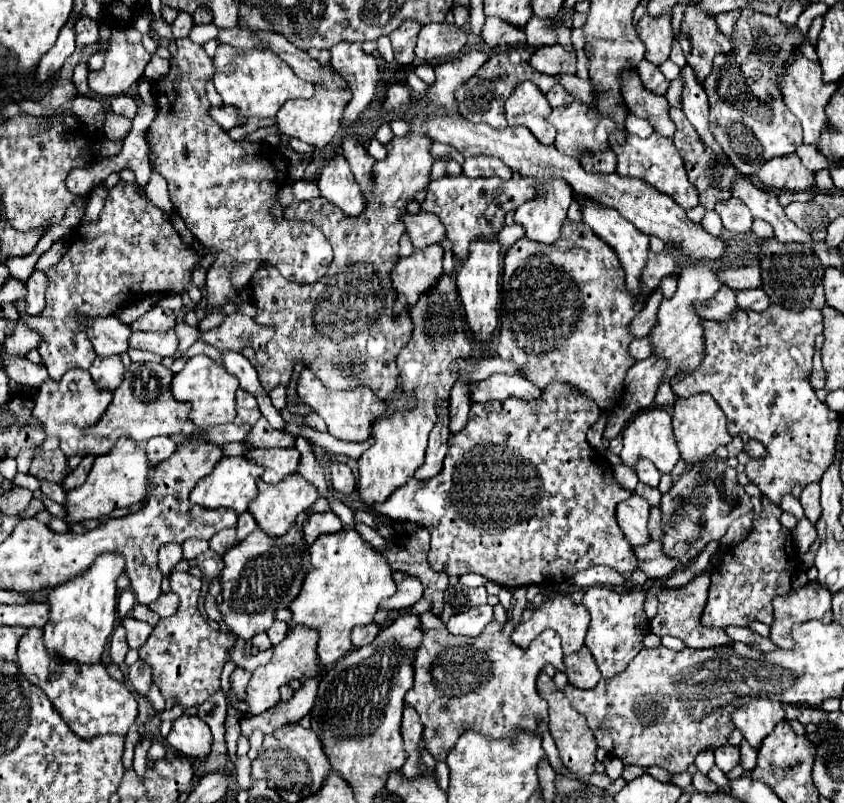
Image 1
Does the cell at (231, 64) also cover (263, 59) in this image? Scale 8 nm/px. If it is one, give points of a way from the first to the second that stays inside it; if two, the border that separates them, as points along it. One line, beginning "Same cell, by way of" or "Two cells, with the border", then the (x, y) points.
Same cell, by way of (247, 62)

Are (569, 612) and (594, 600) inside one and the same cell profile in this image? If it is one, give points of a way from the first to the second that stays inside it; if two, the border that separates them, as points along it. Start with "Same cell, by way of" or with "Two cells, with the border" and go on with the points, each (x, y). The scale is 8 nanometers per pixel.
Two cells, with the border (582, 603), (587, 607), (587, 610), (589, 610), (589, 614), (591, 615), (591, 622), (589, 624), (585, 636), (584, 645)

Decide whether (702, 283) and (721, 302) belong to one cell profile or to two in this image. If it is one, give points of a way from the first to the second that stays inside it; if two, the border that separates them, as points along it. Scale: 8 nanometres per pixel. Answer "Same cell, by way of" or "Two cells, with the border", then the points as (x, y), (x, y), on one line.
Two cells, with the border (702, 319), (695, 312), (694, 305), (709, 301), (715, 296), (717, 290), (722, 285)

